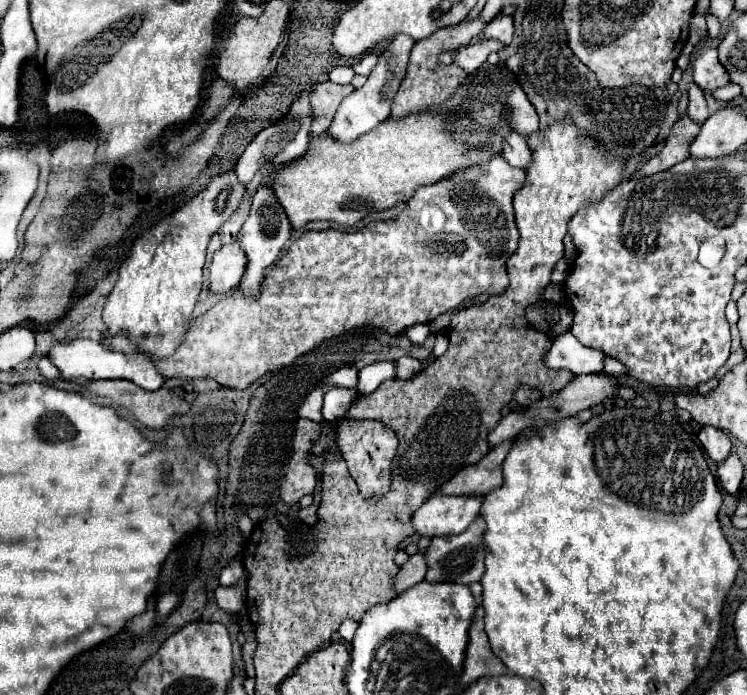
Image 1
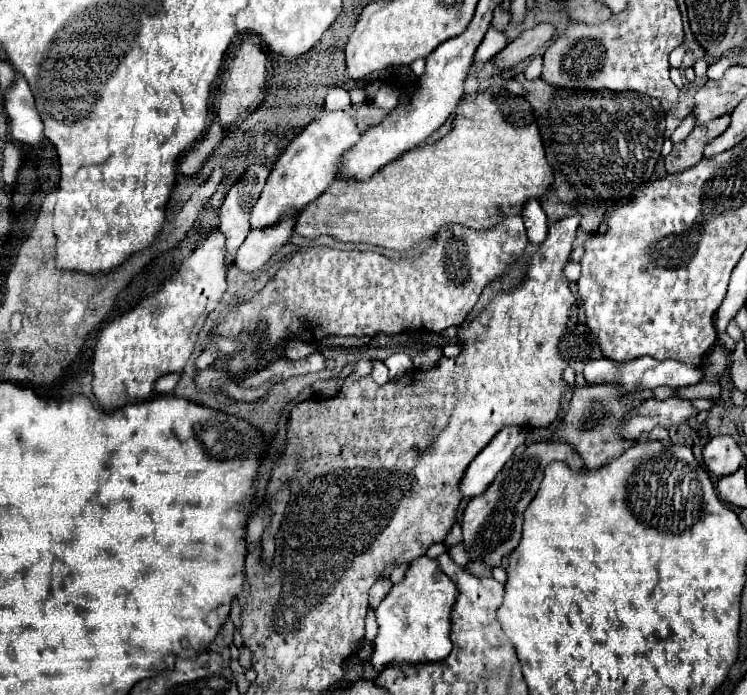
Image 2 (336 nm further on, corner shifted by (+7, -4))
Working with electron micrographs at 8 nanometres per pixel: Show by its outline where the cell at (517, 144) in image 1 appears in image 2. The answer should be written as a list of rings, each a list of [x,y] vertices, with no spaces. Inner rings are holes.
[[[528,199],[528,203],[522,209],[522,217],[524,217],[526,231],[528,231],[528,239],[532,243],[542,243],[546,239],[546,231],[548,231],[548,217],[542,211],[540,201]]]

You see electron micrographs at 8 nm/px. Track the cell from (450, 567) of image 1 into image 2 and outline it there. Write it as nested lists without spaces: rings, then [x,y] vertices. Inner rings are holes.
[[[544,441],[532,443],[524,449],[524,453],[514,455],[504,469],[498,473],[494,483],[480,497],[474,497],[462,515],[462,545],[470,553],[472,561],[482,561],[490,567],[502,563],[502,559],[518,545],[522,535],[522,515],[528,503],[534,499],[540,481],[544,477],[544,467],[550,461],[564,461],[572,469],[582,469],[584,461],[576,453],[576,449],[568,443],[560,441]]]

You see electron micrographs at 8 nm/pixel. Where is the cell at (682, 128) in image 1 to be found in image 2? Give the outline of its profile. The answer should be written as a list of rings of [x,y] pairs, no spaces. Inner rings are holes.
[[[722,115],[720,119],[712,119],[712,123],[704,127],[694,127],[694,131],[682,141],[674,143],[670,155],[666,155],[664,165],[666,173],[680,173],[692,165],[696,165],[704,155],[704,145],[726,131],[730,115]]]

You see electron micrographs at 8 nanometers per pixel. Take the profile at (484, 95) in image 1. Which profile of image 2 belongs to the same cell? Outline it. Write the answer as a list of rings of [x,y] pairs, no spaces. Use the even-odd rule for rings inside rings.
[[[482,91],[464,95],[456,107],[452,129],[436,143],[410,149],[396,161],[376,171],[370,179],[338,179],[324,195],[296,217],[296,233],[308,239],[330,235],[344,243],[368,243],[386,249],[410,249],[426,237],[434,237],[444,225],[460,223],[470,229],[490,229],[502,217],[520,213],[526,199],[540,197],[552,183],[552,169],[544,157],[542,139],[530,105],[508,91]]]

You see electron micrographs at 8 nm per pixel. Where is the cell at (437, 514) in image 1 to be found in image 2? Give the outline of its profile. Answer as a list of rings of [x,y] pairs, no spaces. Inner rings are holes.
[[[504,427],[468,465],[462,481],[460,493],[464,499],[474,499],[492,485],[504,463],[512,457],[514,449],[524,443],[526,431],[522,427]]]

